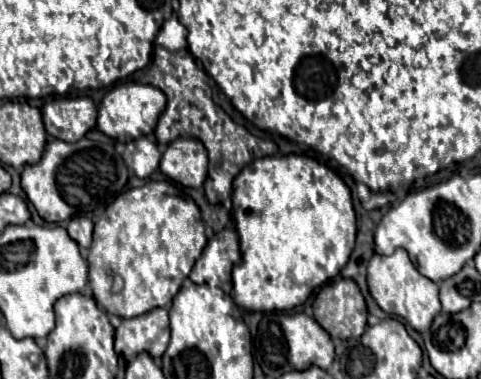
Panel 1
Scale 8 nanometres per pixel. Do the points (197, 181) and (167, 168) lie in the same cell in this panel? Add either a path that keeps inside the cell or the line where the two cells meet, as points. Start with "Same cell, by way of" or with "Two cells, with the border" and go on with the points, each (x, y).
Same cell, by way of (195, 182), (177, 171)

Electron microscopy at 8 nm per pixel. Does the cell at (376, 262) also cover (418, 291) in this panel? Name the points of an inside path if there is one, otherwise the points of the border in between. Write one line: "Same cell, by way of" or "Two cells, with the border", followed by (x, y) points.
Same cell, by way of (395, 285), (409, 290), (418, 292)

